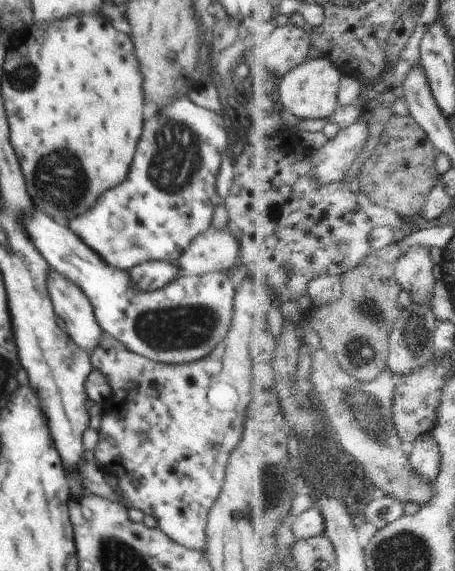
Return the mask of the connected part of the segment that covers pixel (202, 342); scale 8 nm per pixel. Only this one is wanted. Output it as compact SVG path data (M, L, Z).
M40 210L19 217L42 257L88 296L99 326L128 349L155 362L183 364L206 357L231 327L236 285L233 273L178 276L151 292L132 287L129 273L105 264L68 226Z

